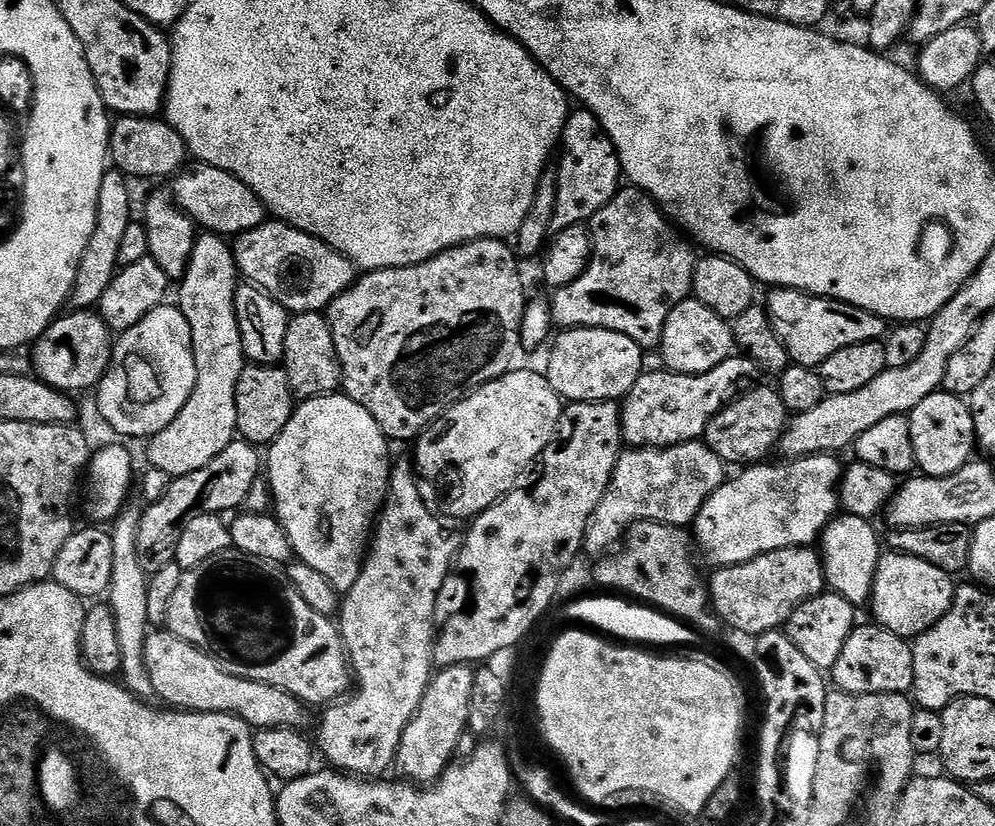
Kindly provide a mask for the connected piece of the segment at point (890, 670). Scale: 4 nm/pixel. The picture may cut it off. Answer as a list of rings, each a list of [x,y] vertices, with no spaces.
[[[875,622],[853,628],[830,670],[830,680],[841,692],[850,694],[908,694],[914,686],[914,654],[905,637]]]

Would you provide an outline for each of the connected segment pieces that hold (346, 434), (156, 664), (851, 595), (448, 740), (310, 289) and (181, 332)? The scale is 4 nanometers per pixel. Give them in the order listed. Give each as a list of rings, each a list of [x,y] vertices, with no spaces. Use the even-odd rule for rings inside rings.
[[[333,394],[303,401],[293,411],[290,422],[286,422],[286,430],[267,449],[266,480],[268,476],[272,500],[276,503],[274,515],[290,538],[295,559],[314,566],[322,578],[336,587],[337,593],[347,594],[354,582],[358,582],[358,574],[364,567],[364,557],[388,496],[388,479],[394,467],[393,461],[388,461],[388,447],[388,437],[358,402],[343,394]]]
[[[149,631],[144,647],[144,661],[150,682],[154,682],[157,697],[173,709],[185,712],[225,712],[246,721],[256,730],[295,728],[301,723],[302,701],[298,698],[286,694],[286,690],[278,690],[278,686],[266,686],[266,682],[254,682],[230,674],[213,656],[208,656],[202,649],[195,648],[170,631]]]
[[[840,514],[826,525],[818,541],[827,587],[857,606],[867,605],[872,598],[874,574],[882,555],[882,536],[876,533],[876,526],[873,521]]]
[[[455,664],[449,668],[441,667],[433,675],[432,681],[428,683],[426,694],[406,730],[402,734],[402,742],[398,746],[396,755],[395,771],[400,771],[405,781],[411,782],[417,786],[427,786],[435,784],[449,764],[453,763],[458,738],[468,731],[468,719],[470,718],[470,693],[474,690],[474,671],[469,665]]]
[[[275,218],[265,219],[254,230],[246,230],[235,237],[232,252],[236,255],[236,267],[239,275],[249,284],[261,288],[270,294],[289,312],[324,312],[358,278],[358,269],[352,261],[347,260],[341,252],[336,252],[326,242],[298,230],[294,226],[284,224]]]
[[[165,302],[150,310],[138,326],[119,333],[112,349],[112,361],[100,380],[100,416],[120,436],[156,436],[186,406],[196,381],[190,322],[179,307]]]

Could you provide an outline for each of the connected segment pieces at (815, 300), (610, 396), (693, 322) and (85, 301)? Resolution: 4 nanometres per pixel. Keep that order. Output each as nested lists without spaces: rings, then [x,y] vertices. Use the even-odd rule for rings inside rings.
[[[772,288],[769,293],[766,307],[777,338],[782,346],[786,346],[789,361],[807,368],[819,369],[820,364],[826,362],[830,354],[842,350],[842,346],[858,346],[871,340],[883,341],[890,328],[889,321],[878,314],[870,314],[870,310],[862,310],[846,302],[811,296],[808,292],[793,288]]]
[[[570,328],[559,335],[555,337],[556,345],[555,340],[551,345],[553,348],[548,356],[546,375],[561,401],[623,401],[634,382],[638,382],[640,373],[645,371],[645,349],[640,348],[634,338],[626,338],[626,334],[601,328]]]
[[[689,298],[678,302],[674,310],[670,310],[670,318],[666,318],[666,326],[662,330],[658,355],[664,359],[663,367],[669,372],[697,376],[714,370],[726,358],[733,355],[734,341],[732,325],[724,320],[710,306]]]
[[[115,170],[105,171],[102,178],[102,190],[98,190],[98,214],[96,215],[96,225],[94,234],[90,234],[90,242],[80,259],[80,265],[76,271],[76,284],[72,288],[70,304],[76,310],[92,310],[97,307],[106,294],[106,286],[120,268],[118,262],[118,249],[122,243],[122,237],[126,231],[126,226],[133,223],[132,216],[132,196],[128,193],[129,181],[124,173]]]

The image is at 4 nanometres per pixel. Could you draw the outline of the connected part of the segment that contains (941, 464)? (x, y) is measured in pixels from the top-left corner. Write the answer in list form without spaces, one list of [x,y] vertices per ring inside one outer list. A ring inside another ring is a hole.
[[[943,390],[930,394],[930,398],[918,402],[912,412],[907,413],[910,426],[910,442],[914,442],[916,468],[925,476],[946,478],[973,459],[977,451],[976,427],[969,401]]]

